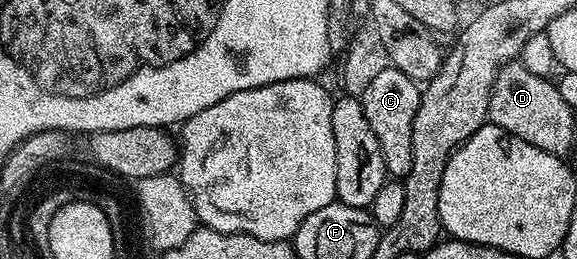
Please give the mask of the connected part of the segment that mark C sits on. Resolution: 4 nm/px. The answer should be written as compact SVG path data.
M387 68L373 77L360 97L364 116L368 116L368 125L380 143L387 175L394 180L405 180L412 168L412 120L416 120L416 108L420 108L422 99L419 83L398 69Z

